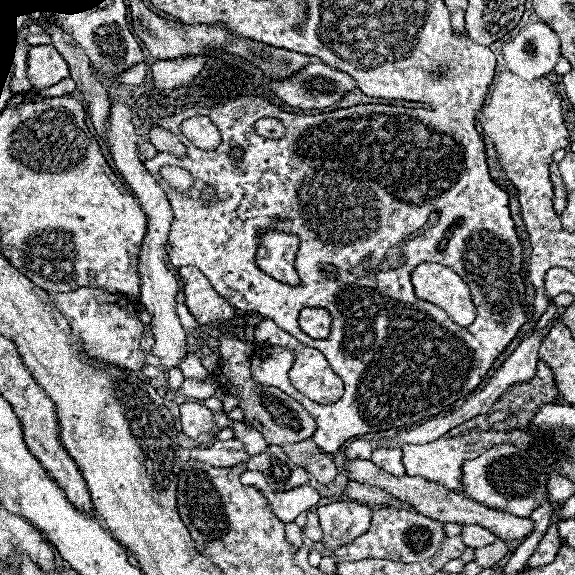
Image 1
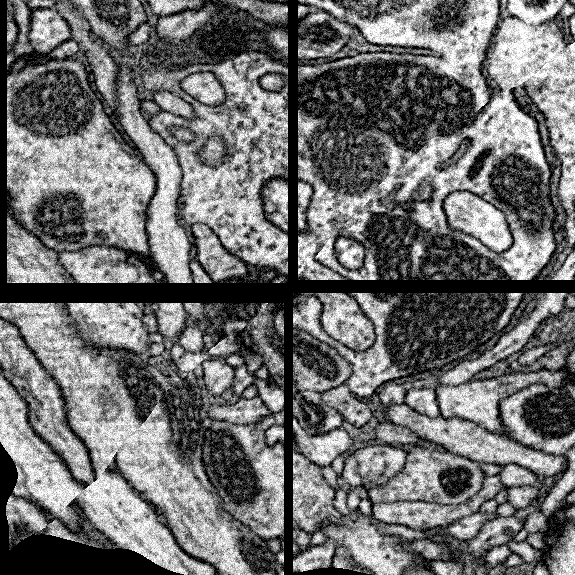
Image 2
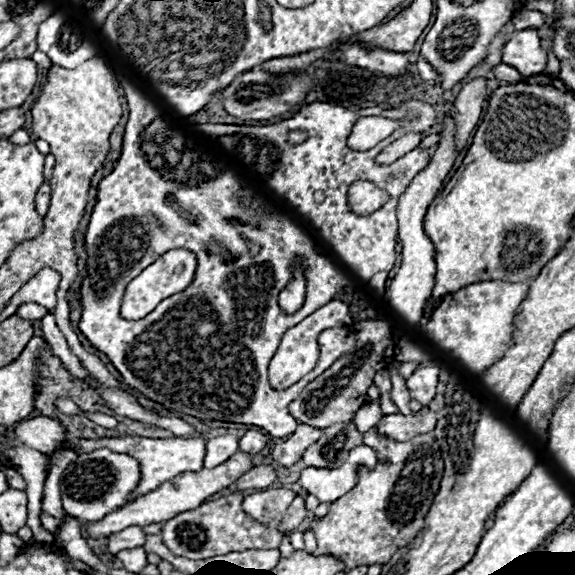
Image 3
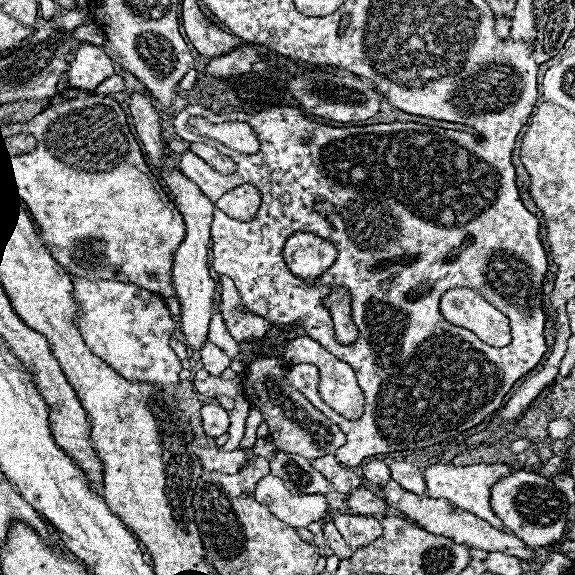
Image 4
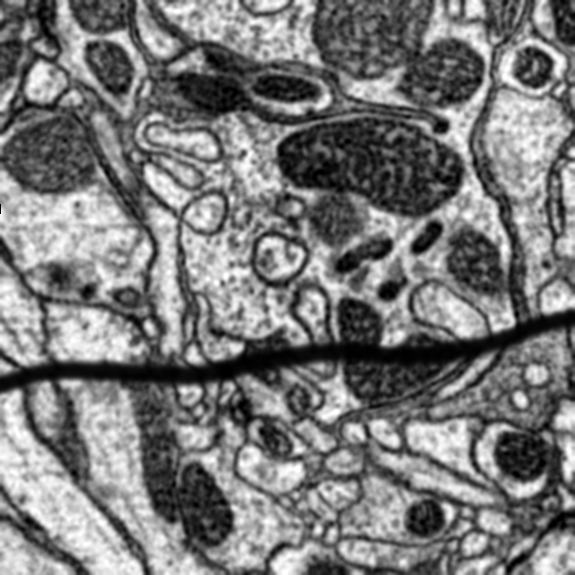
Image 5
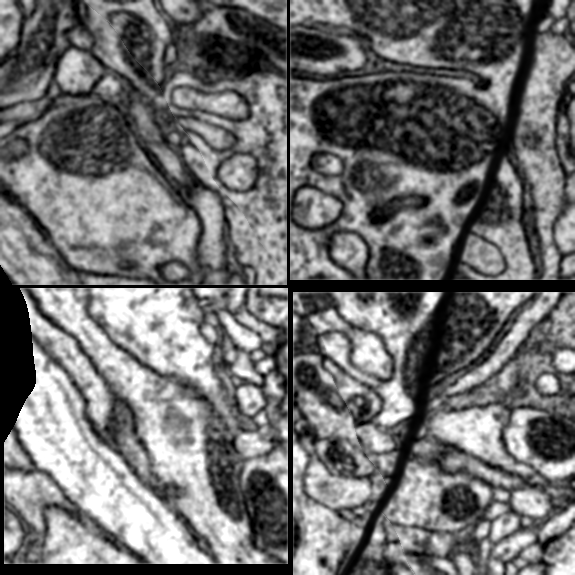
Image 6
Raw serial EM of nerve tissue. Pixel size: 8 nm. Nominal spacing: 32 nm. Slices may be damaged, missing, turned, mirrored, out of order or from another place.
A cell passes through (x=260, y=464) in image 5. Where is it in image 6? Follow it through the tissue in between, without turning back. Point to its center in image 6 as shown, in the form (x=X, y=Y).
(x=339, y=494)

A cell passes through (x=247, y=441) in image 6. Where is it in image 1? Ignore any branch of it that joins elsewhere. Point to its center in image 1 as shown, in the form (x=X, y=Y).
(x=231, y=452)

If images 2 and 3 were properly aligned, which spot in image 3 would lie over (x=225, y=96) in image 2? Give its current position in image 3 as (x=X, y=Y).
(x=346, y=143)

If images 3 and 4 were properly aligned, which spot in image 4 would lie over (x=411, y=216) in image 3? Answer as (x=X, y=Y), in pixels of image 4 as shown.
(x=196, y=221)

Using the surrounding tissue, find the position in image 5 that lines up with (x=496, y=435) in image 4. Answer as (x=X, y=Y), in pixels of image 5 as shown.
(x=471, y=384)

